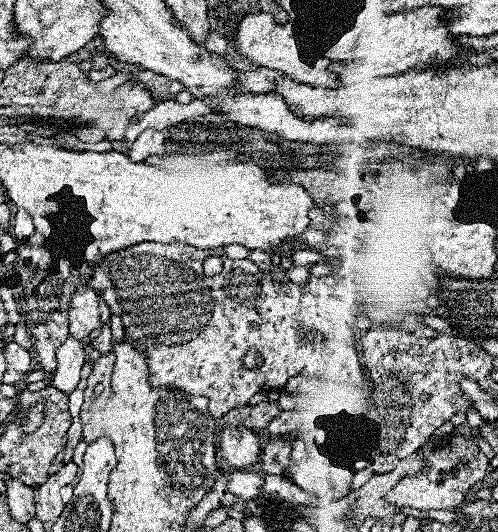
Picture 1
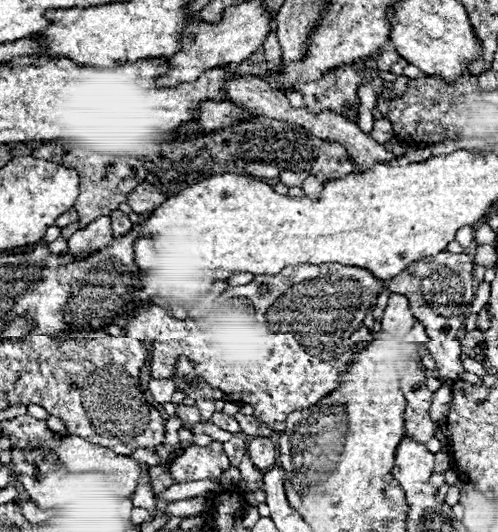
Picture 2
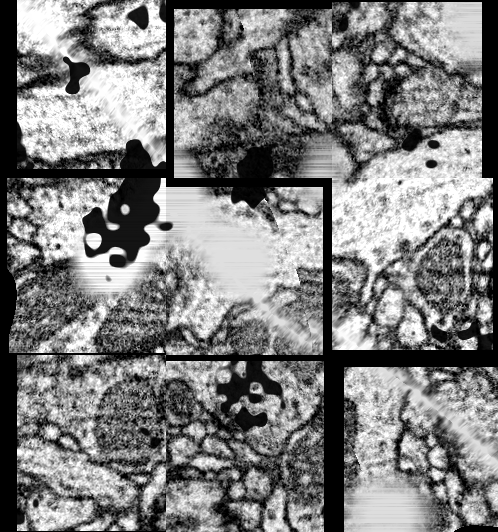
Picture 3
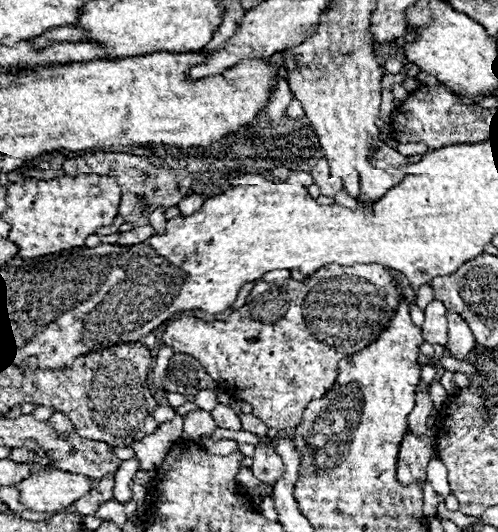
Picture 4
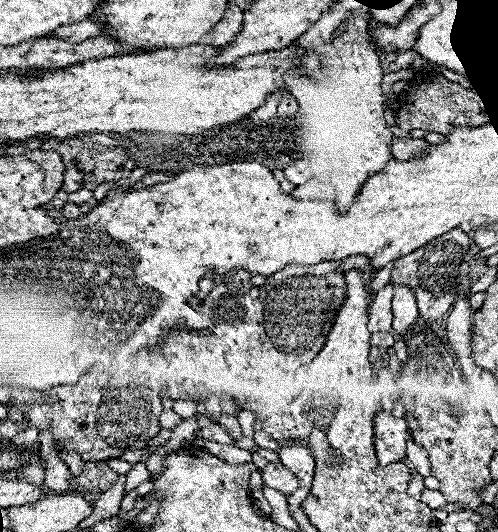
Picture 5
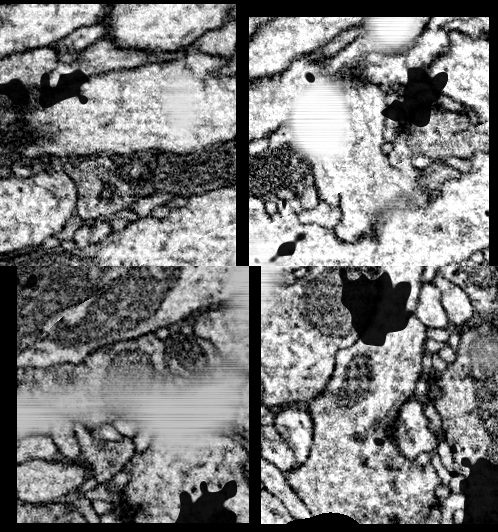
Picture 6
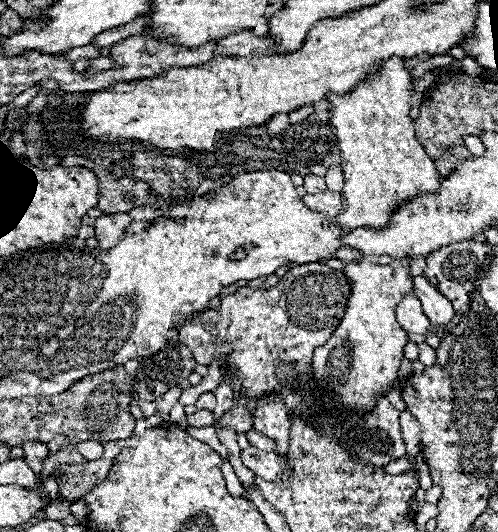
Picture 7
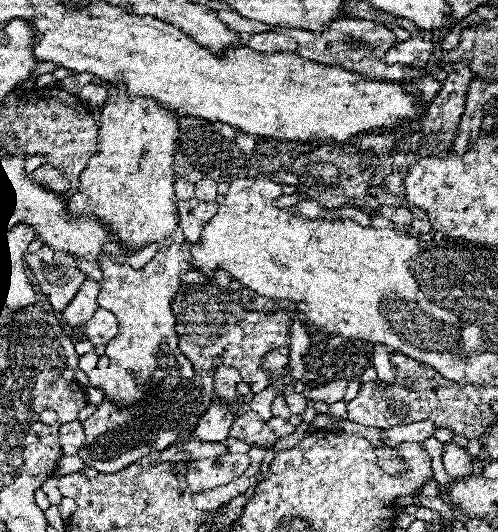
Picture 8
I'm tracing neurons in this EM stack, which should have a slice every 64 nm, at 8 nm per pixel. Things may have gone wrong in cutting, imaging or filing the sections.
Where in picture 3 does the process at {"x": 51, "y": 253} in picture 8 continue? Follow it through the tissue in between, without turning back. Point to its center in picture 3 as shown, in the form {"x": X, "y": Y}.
{"x": 439, "y": 276}

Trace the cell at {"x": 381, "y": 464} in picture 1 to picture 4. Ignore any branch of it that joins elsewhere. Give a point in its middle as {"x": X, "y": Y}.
{"x": 107, "y": 395}

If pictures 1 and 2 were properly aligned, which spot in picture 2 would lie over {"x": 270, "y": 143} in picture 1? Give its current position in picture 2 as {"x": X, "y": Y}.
{"x": 203, "y": 155}

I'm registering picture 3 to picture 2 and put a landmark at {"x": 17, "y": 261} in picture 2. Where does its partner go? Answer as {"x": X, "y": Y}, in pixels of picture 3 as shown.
{"x": 72, "y": 276}

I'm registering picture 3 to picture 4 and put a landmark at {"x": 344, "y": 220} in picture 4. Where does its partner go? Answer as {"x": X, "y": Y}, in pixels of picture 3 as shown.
{"x": 303, "y": 231}

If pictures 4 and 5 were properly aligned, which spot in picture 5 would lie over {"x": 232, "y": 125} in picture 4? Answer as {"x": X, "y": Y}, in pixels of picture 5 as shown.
{"x": 224, "y": 114}

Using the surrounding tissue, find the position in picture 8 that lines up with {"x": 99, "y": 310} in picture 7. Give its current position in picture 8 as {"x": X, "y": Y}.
{"x": 414, "y": 297}

